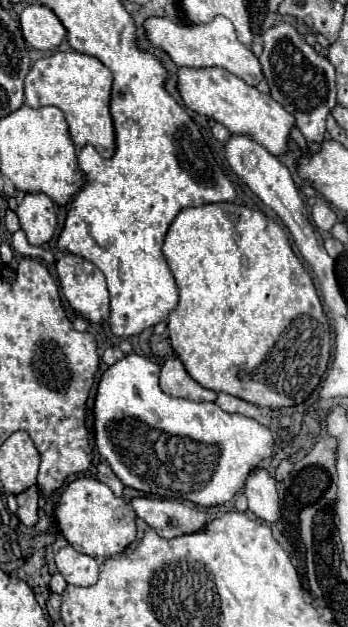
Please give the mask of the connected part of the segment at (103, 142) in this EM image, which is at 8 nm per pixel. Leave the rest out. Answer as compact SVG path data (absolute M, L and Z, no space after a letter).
M56 52L52 56L40 58L30 68L24 80L24 100L32 108L58 106L68 122L70 138L76 148L92 144L104 158L114 154L114 126L108 110L112 88L112 72L94 56L80 52Z

